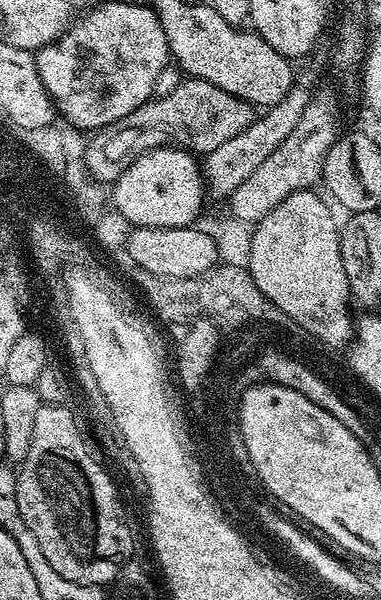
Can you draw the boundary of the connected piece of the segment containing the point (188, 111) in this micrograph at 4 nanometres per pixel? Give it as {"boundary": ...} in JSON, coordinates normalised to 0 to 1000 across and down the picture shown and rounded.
{"boundary":[[[488,130],[457,145],[446,160],[404,160],[388,170],[378,170],[378,177],[357,177],[357,183],[346,183],[346,190],[325,190],[325,197],[315,197],[315,203],[294,203],[283,210],[255,215],[226,235],[226,255],[215,258],[215,270],[226,277],[226,290],[239,302],[268,310],[276,307],[289,310],[315,297],[315,290],[325,290],[325,283],[336,283],[336,277],[346,277],[352,267],[365,267],[383,253],[454,243],[480,247],[486,253],[543,257],[617,228],[619,223],[651,217],[669,198],[669,175],[625,165],[598,150],[577,150],[567,143],[556,143],[556,137]]]}

